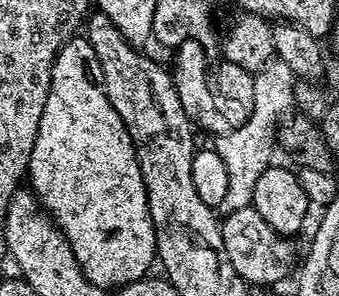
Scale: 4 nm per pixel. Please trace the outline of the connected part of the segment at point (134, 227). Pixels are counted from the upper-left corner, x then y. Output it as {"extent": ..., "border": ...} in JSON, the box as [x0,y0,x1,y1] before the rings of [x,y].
{"extent":[28,38,156,276],"border":[[[71,38],[54,59],[50,75],[50,90],[44,114],[40,114],[36,146],[32,146],[32,158],[28,169],[28,184],[47,213],[60,212],[60,231],[68,228],[72,234],[80,230],[106,230],[108,248],[112,252],[128,256],[128,276],[140,274],[144,266],[151,269],[156,264],[153,222],[149,216],[149,204],[146,201],[144,182],[134,152],[134,144],[120,115],[113,109],[103,88],[101,64],[96,50],[89,39]]]}

